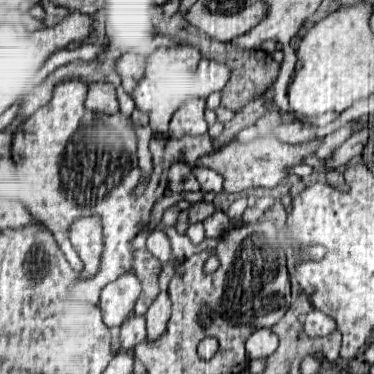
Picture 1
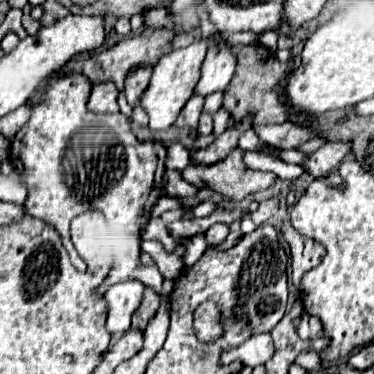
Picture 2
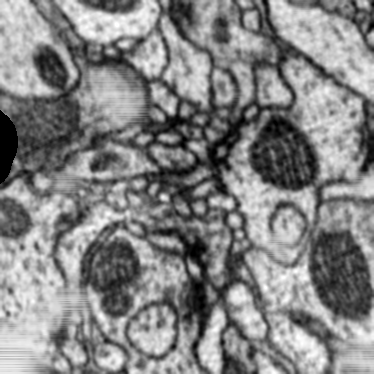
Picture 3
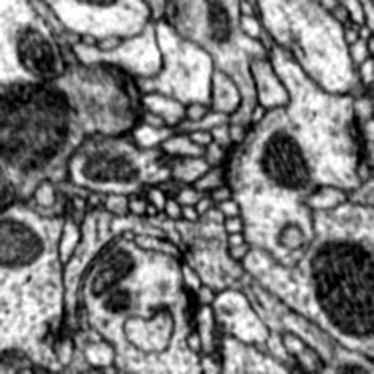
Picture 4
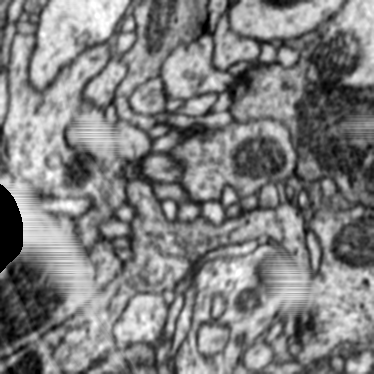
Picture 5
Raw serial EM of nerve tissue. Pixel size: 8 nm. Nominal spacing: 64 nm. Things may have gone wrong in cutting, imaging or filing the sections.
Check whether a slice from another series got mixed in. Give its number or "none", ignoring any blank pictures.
none

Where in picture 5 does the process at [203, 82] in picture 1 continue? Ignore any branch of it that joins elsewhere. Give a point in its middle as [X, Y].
[230, 49]

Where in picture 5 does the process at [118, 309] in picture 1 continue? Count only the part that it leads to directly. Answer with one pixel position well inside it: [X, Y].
[145, 319]

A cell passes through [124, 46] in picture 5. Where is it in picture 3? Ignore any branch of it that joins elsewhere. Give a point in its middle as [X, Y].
[251, 20]

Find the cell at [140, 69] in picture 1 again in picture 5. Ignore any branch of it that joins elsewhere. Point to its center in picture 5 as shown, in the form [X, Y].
[148, 98]

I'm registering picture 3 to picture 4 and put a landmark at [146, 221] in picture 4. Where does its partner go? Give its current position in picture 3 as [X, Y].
[148, 219]

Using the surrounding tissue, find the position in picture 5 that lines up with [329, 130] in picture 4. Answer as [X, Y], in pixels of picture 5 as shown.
[30, 140]

